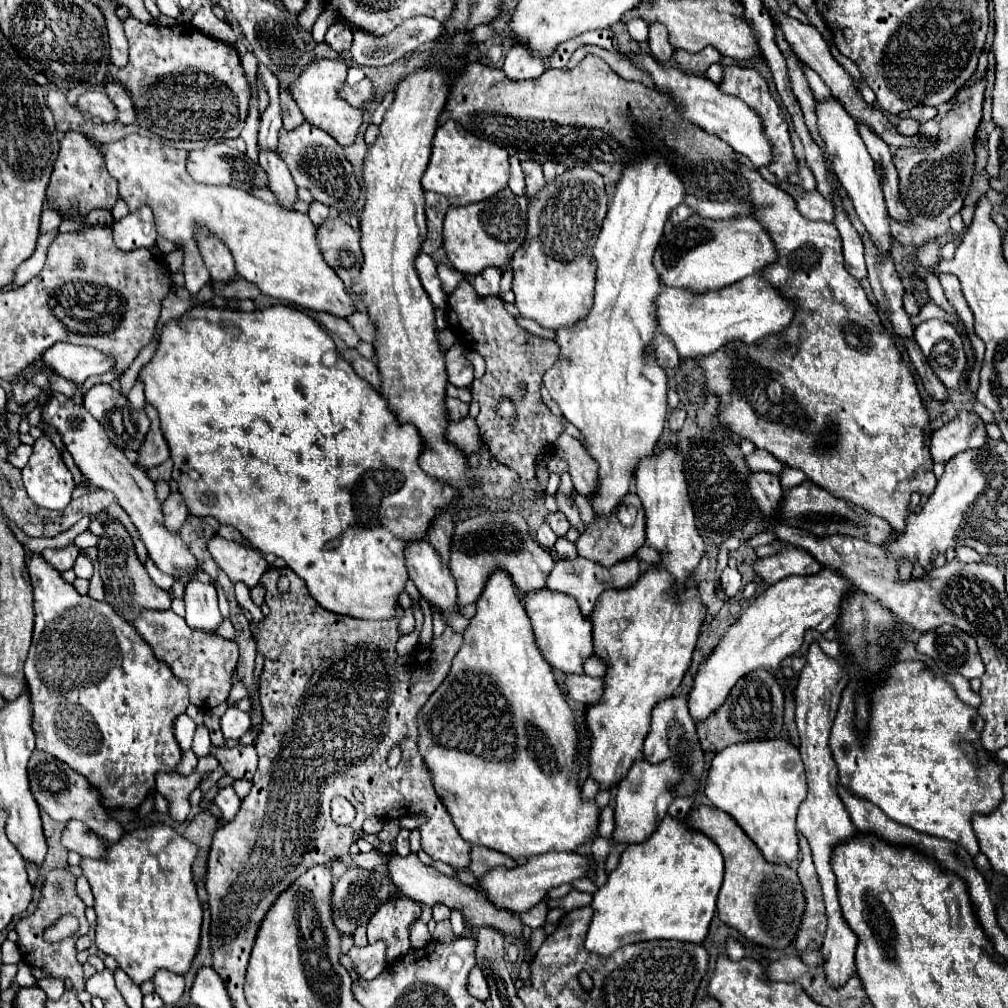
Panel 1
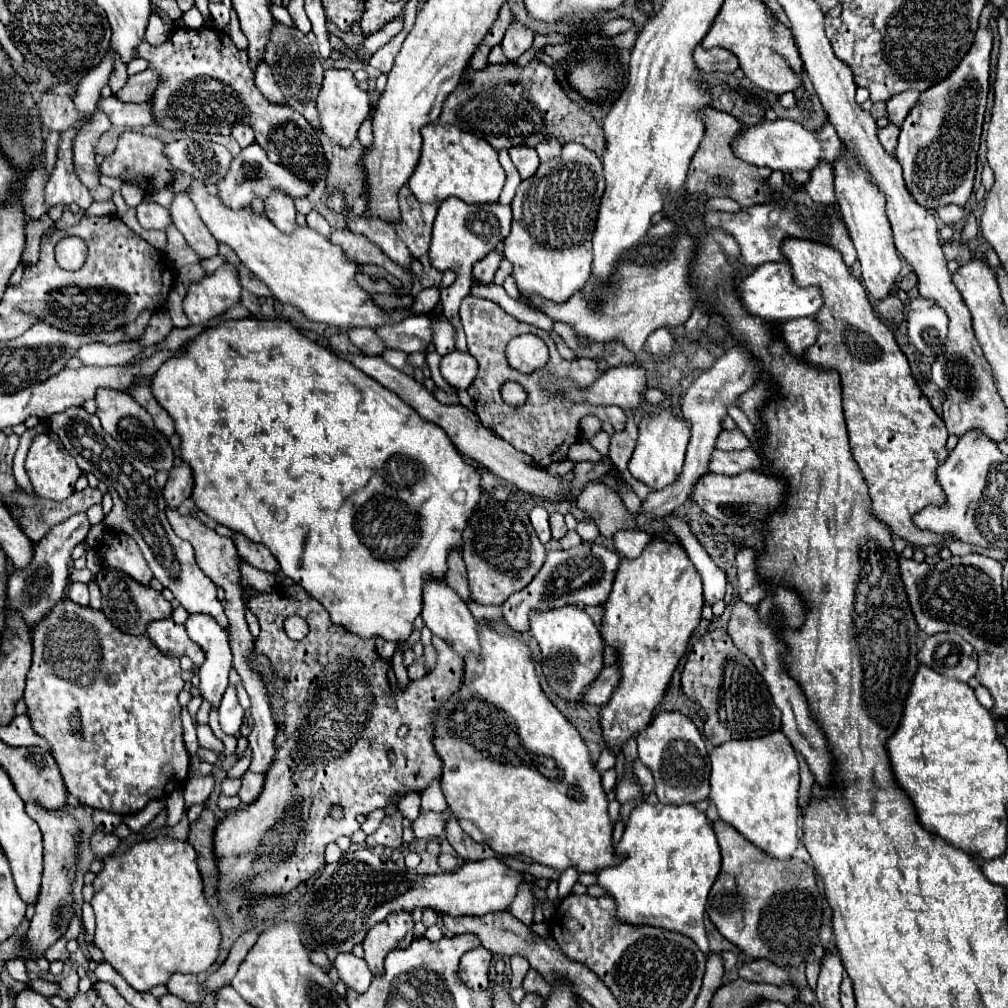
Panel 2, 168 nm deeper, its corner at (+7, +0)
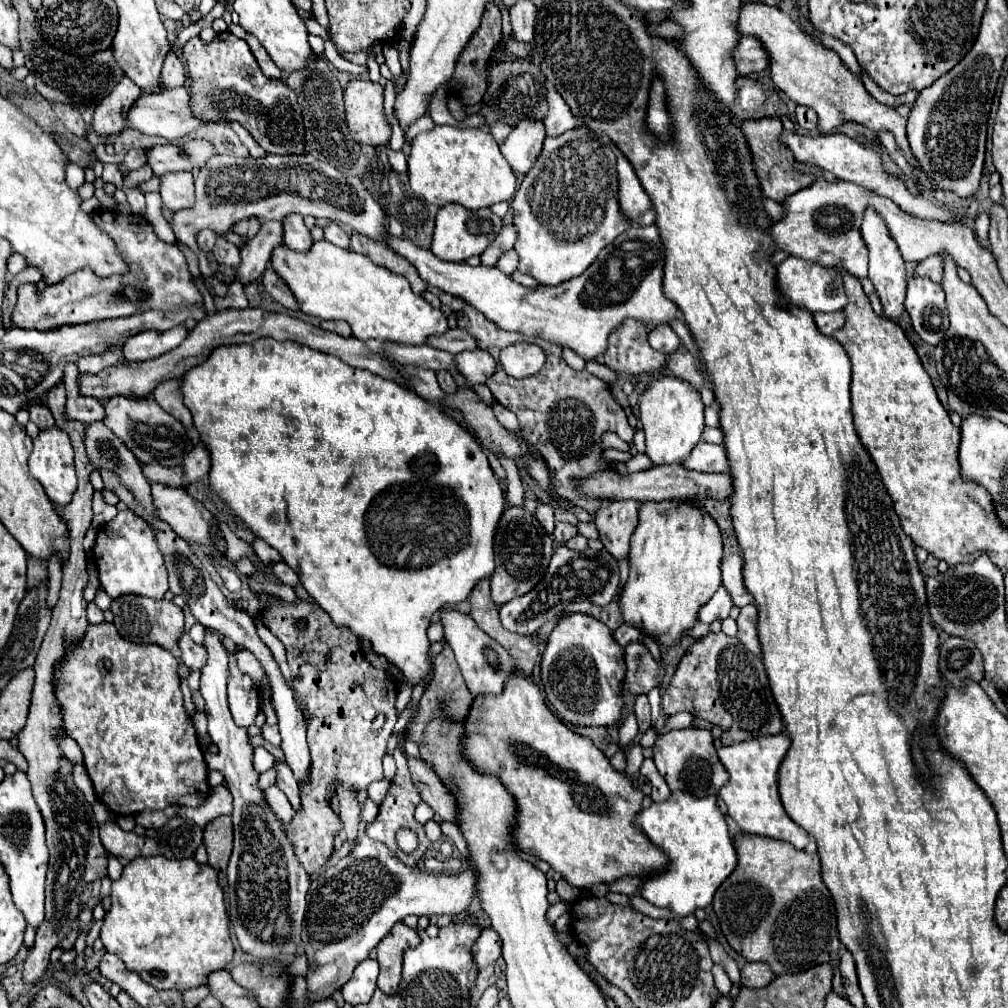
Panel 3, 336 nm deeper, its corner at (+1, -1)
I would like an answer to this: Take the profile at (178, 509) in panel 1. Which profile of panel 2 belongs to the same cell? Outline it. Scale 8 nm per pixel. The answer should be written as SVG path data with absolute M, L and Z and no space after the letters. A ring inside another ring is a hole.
M182 463L178 467L170 469L168 483L164 487L164 499L170 507L178 507L184 499L192 495L194 489L194 477L188 463Z

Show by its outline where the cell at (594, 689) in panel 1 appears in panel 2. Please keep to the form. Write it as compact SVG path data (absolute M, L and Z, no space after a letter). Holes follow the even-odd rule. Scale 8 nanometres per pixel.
M612 665L612 667L604 667L602 673L598 675L598 679L592 683L592 687L586 689L584 701L586 703L594 703L594 705L604 705L610 701L616 685L620 683L620 667Z

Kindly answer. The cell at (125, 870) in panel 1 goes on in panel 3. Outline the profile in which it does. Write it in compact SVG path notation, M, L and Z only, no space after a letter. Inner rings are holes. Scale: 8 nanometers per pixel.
M136 856L124 866L122 876L112 882L110 908L104 914L100 940L106 952L116 954L130 972L136 972L144 982L156 990L186 990L204 984L210 972L222 970L234 956L230 940L228 916L224 908L224 894L218 886L214 868L202 866L194 858L166 858L166 856Z

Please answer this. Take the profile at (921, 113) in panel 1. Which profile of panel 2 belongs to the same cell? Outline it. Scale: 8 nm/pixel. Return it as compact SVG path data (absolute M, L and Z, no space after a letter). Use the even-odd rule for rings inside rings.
M904 91L900 95L892 95L890 101L886 101L886 111L888 111L888 119L896 125L900 125L906 115L908 115L908 109L914 105L914 101L918 101L918 95L916 91Z

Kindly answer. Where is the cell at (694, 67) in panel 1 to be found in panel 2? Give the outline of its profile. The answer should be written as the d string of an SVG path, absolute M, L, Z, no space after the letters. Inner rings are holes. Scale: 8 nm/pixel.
M702 45L694 51L694 61L696 67L702 73L714 73L714 71L722 71L722 73L734 73L740 65L734 53L730 53L724 47L714 47L714 49L704 49Z

